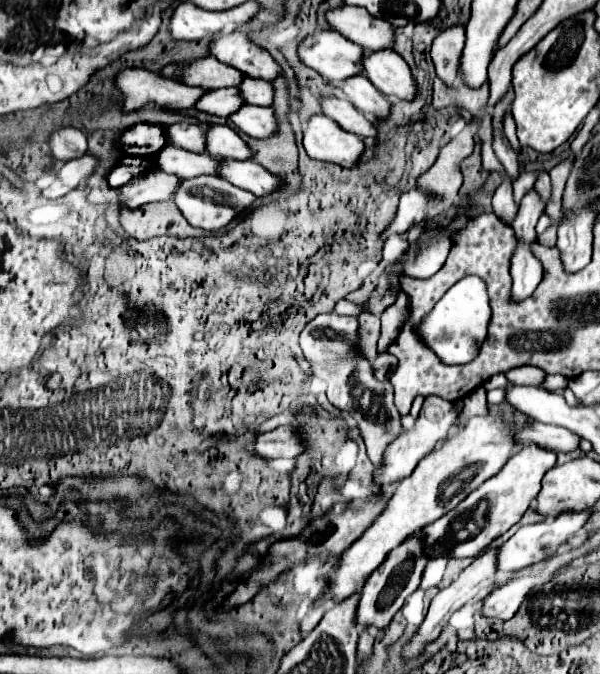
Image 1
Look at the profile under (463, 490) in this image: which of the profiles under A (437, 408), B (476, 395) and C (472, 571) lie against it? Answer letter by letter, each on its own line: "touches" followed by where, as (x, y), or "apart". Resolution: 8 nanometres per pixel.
A: touches (428, 453)
B: touches (479, 415)
C: apart

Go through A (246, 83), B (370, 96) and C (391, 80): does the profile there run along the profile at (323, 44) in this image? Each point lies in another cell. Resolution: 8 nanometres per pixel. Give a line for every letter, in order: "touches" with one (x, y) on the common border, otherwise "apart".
A: apart
B: touches (348, 77)
C: touches (360, 63)

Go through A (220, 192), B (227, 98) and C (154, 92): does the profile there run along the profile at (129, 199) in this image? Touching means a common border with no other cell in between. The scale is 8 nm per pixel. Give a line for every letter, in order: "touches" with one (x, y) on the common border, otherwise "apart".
A: touches (175, 189)
B: apart
C: apart

